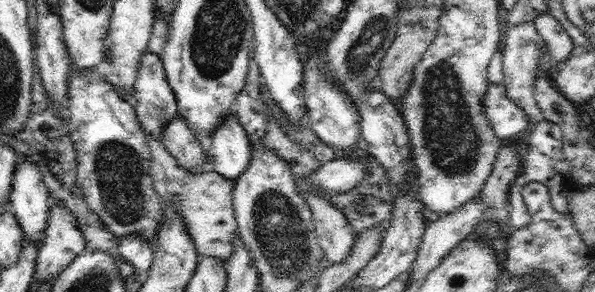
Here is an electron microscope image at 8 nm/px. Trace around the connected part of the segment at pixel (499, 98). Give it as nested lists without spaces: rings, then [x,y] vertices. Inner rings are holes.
[[[501,47],[493,54],[487,73],[489,86],[485,92],[484,113],[499,139],[513,138],[529,127],[529,119],[525,113],[507,97],[507,87],[504,86],[502,71],[503,50]]]

